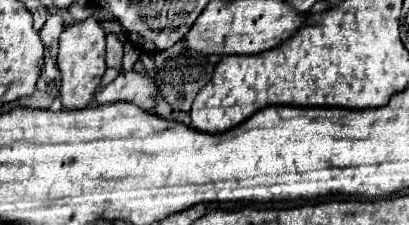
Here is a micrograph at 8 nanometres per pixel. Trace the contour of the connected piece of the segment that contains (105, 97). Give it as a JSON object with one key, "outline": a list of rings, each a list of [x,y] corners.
{"outline":[[[130,70],[130,72],[120,72],[114,82],[104,86],[96,94],[96,102],[98,104],[112,104],[118,100],[120,102],[132,102],[132,104],[140,106],[142,110],[152,112],[154,96],[156,96],[154,82],[140,76],[138,72]]]}

